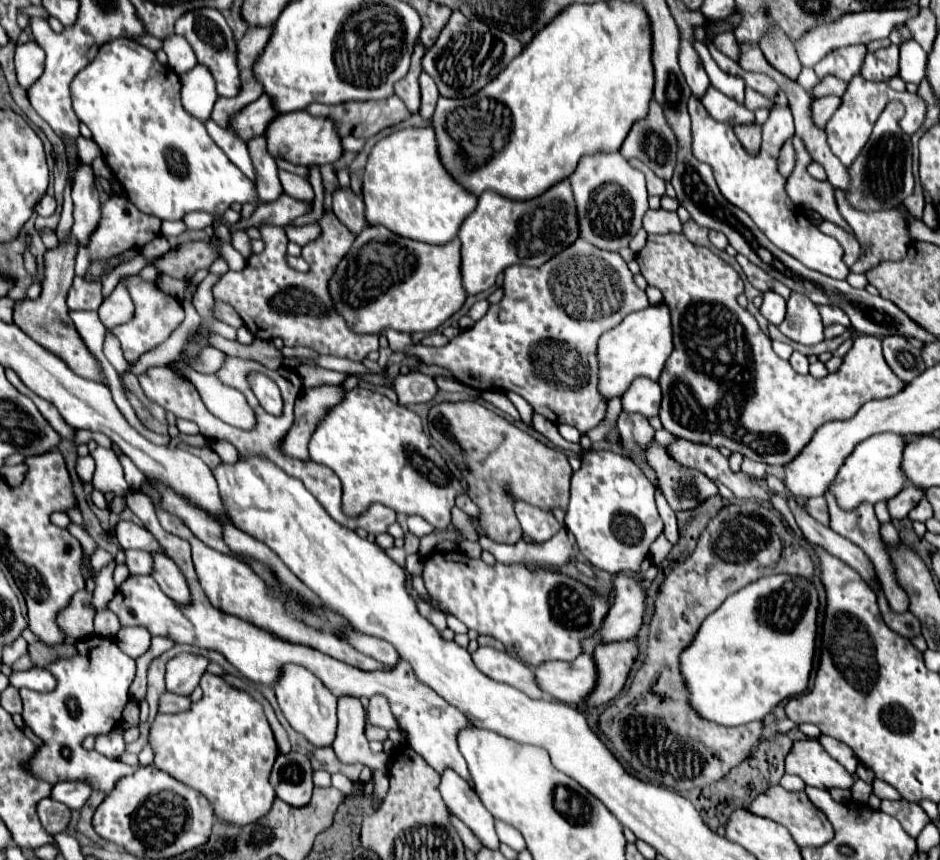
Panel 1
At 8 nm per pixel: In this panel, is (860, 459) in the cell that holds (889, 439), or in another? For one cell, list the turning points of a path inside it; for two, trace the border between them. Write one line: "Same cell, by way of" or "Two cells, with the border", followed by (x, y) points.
Same cell, by way of (874, 446)

